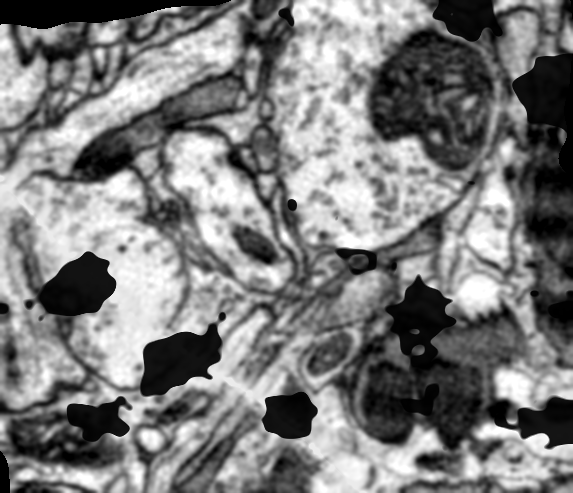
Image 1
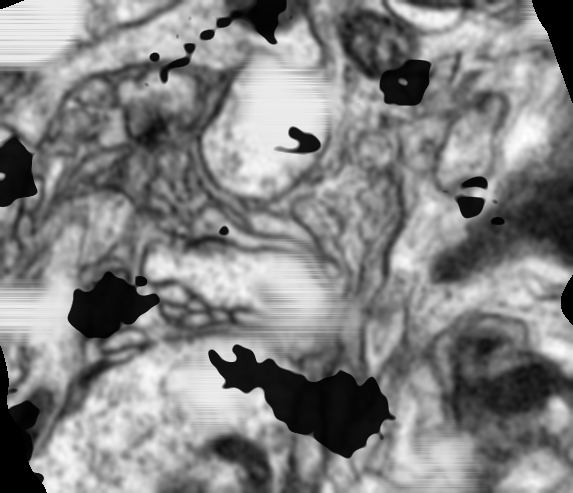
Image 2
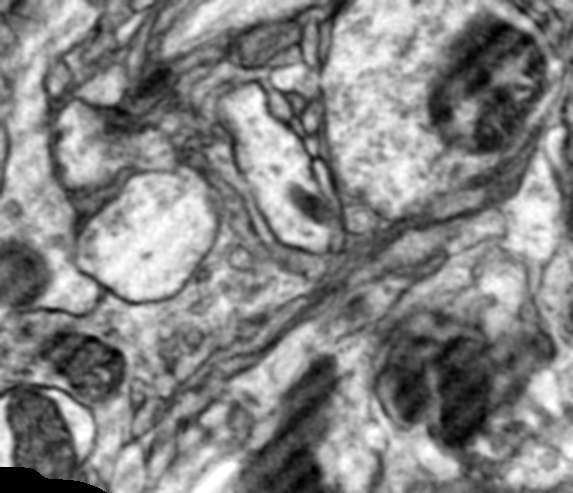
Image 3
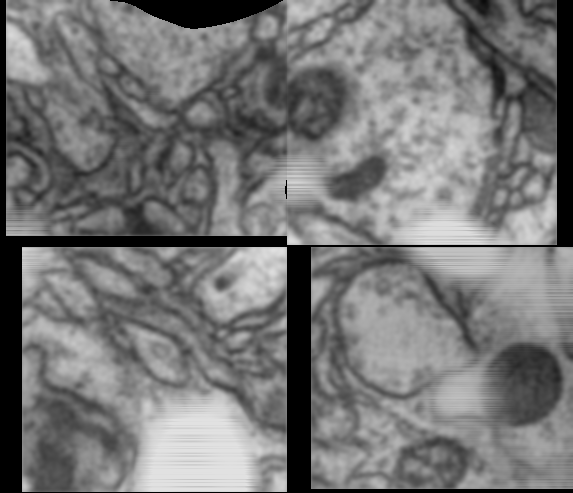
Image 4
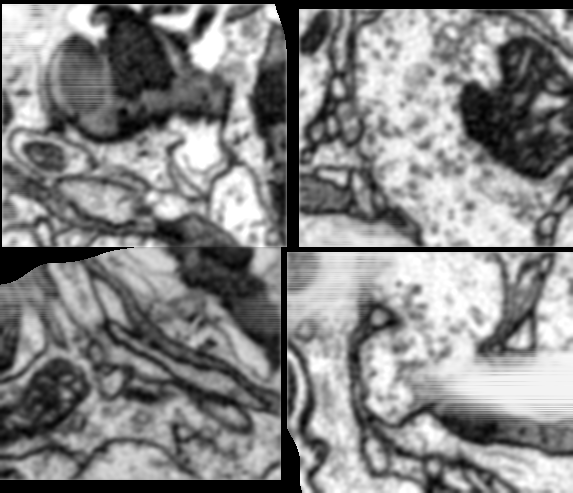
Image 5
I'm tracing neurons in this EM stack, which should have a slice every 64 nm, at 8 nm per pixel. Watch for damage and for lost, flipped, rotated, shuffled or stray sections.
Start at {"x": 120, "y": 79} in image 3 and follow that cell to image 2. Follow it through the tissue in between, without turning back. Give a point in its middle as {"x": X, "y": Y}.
{"x": 114, "y": 134}

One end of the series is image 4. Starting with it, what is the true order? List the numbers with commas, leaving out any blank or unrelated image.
4, 2, 3, 5, 1

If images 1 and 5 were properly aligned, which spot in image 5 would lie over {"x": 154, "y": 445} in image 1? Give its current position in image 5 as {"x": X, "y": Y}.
{"x": 113, "y": 379}

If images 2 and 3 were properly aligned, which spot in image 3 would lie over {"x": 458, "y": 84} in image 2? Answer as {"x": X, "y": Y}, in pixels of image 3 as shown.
{"x": 152, "y": 438}

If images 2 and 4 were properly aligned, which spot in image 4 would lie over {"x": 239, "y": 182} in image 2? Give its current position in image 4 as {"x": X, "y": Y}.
{"x": 362, "y": 285}

